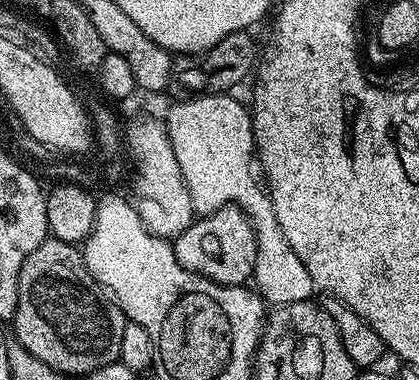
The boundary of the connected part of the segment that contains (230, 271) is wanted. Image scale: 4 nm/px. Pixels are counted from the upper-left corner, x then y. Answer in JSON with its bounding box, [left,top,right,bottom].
[172,206,256,286]

